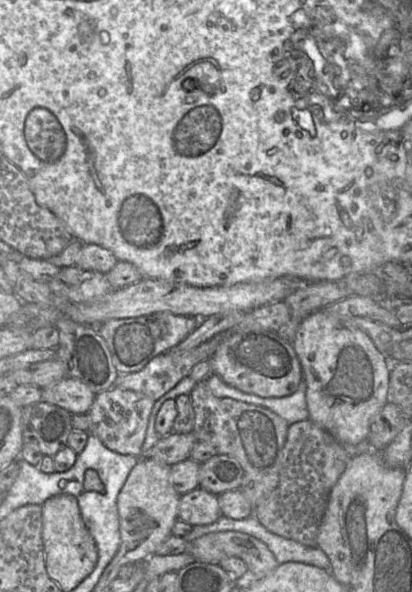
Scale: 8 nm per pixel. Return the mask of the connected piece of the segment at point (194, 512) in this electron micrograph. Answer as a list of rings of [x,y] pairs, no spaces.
[[[201,487],[180,497],[178,519],[192,526],[212,524],[221,516],[218,496]]]

